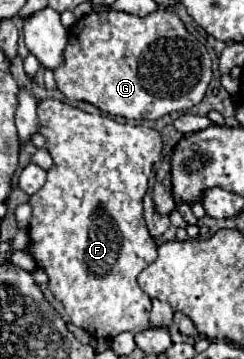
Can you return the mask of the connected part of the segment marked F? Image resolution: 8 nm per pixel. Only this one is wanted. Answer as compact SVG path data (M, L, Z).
M58 99L38 103L38 133L46 137L46 149L54 159L44 187L30 197L32 221L28 225L30 255L48 275L48 289L64 305L70 323L88 331L94 339L114 339L130 331L140 333L150 327L150 297L138 287L136 277L148 267L158 245L146 229L142 197L148 189L148 175L162 153L162 137L156 129L118 123L112 117L90 115Z

